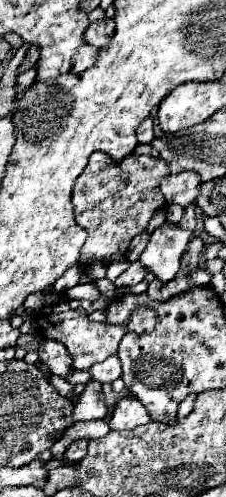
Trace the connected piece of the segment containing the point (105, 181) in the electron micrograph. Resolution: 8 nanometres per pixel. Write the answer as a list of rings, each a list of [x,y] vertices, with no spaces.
[[[95,151],[89,157],[89,163],[75,185],[75,219],[77,225],[89,233],[81,247],[81,265],[125,259],[131,239],[147,229],[149,219],[157,209],[165,207],[159,183],[169,173],[171,169],[165,161],[151,155],[129,155],[125,161],[113,161],[107,153]]]

